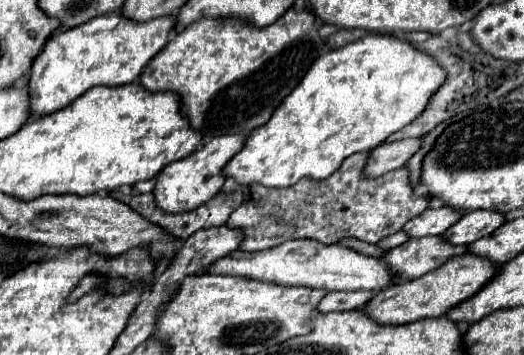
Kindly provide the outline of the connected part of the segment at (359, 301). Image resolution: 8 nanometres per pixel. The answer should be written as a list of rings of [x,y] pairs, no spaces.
[[[330,291],[322,297],[316,311],[330,313],[330,311],[352,311],[364,307],[372,299],[372,291]]]

